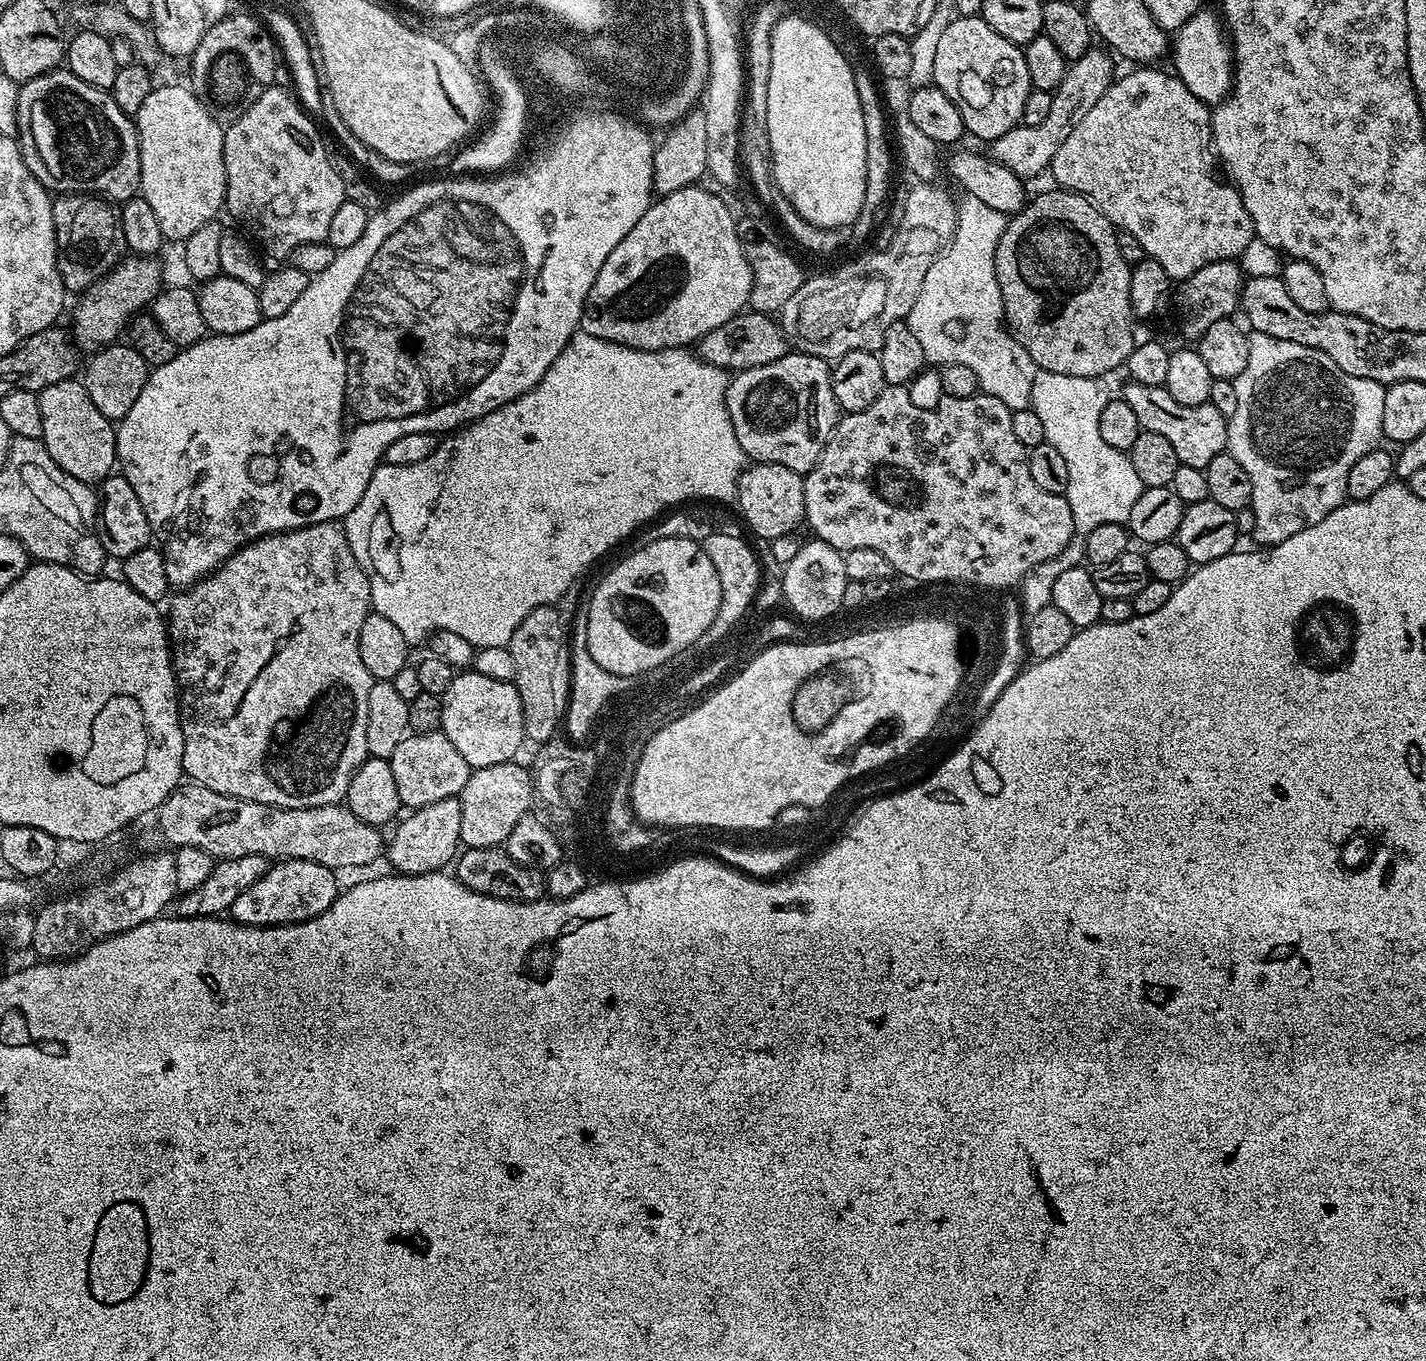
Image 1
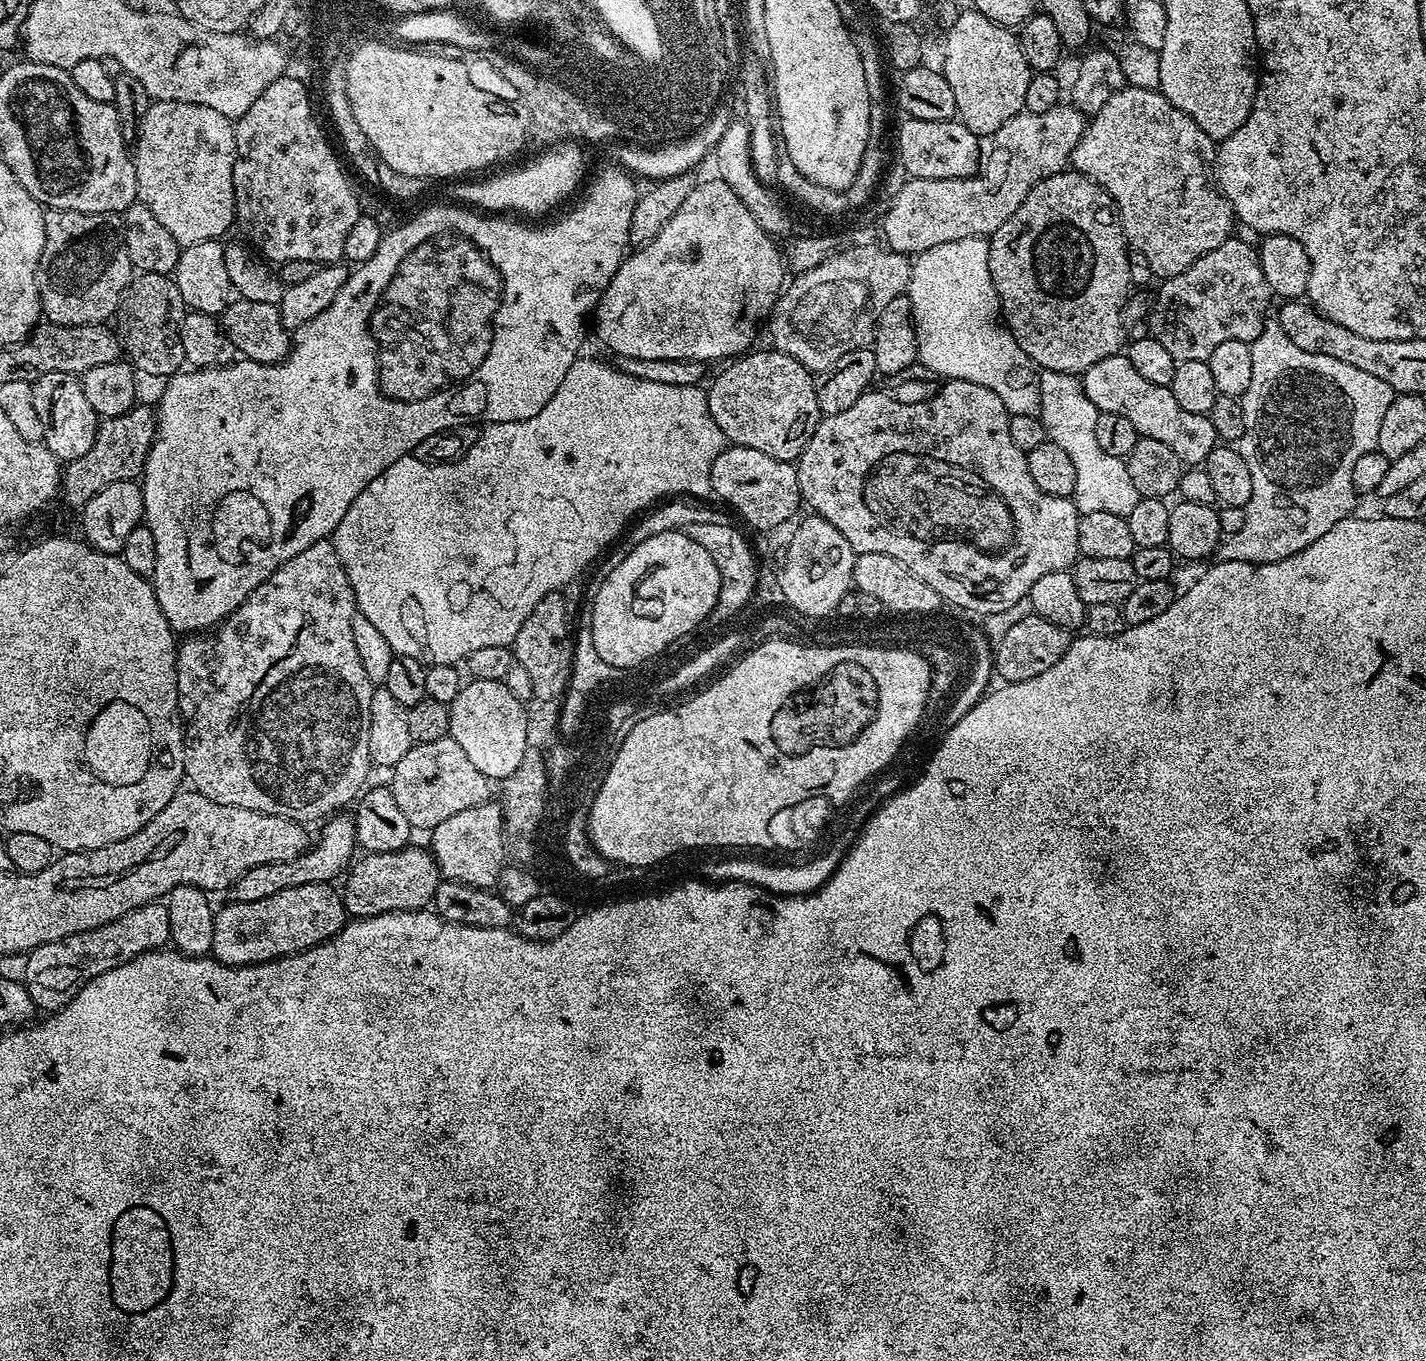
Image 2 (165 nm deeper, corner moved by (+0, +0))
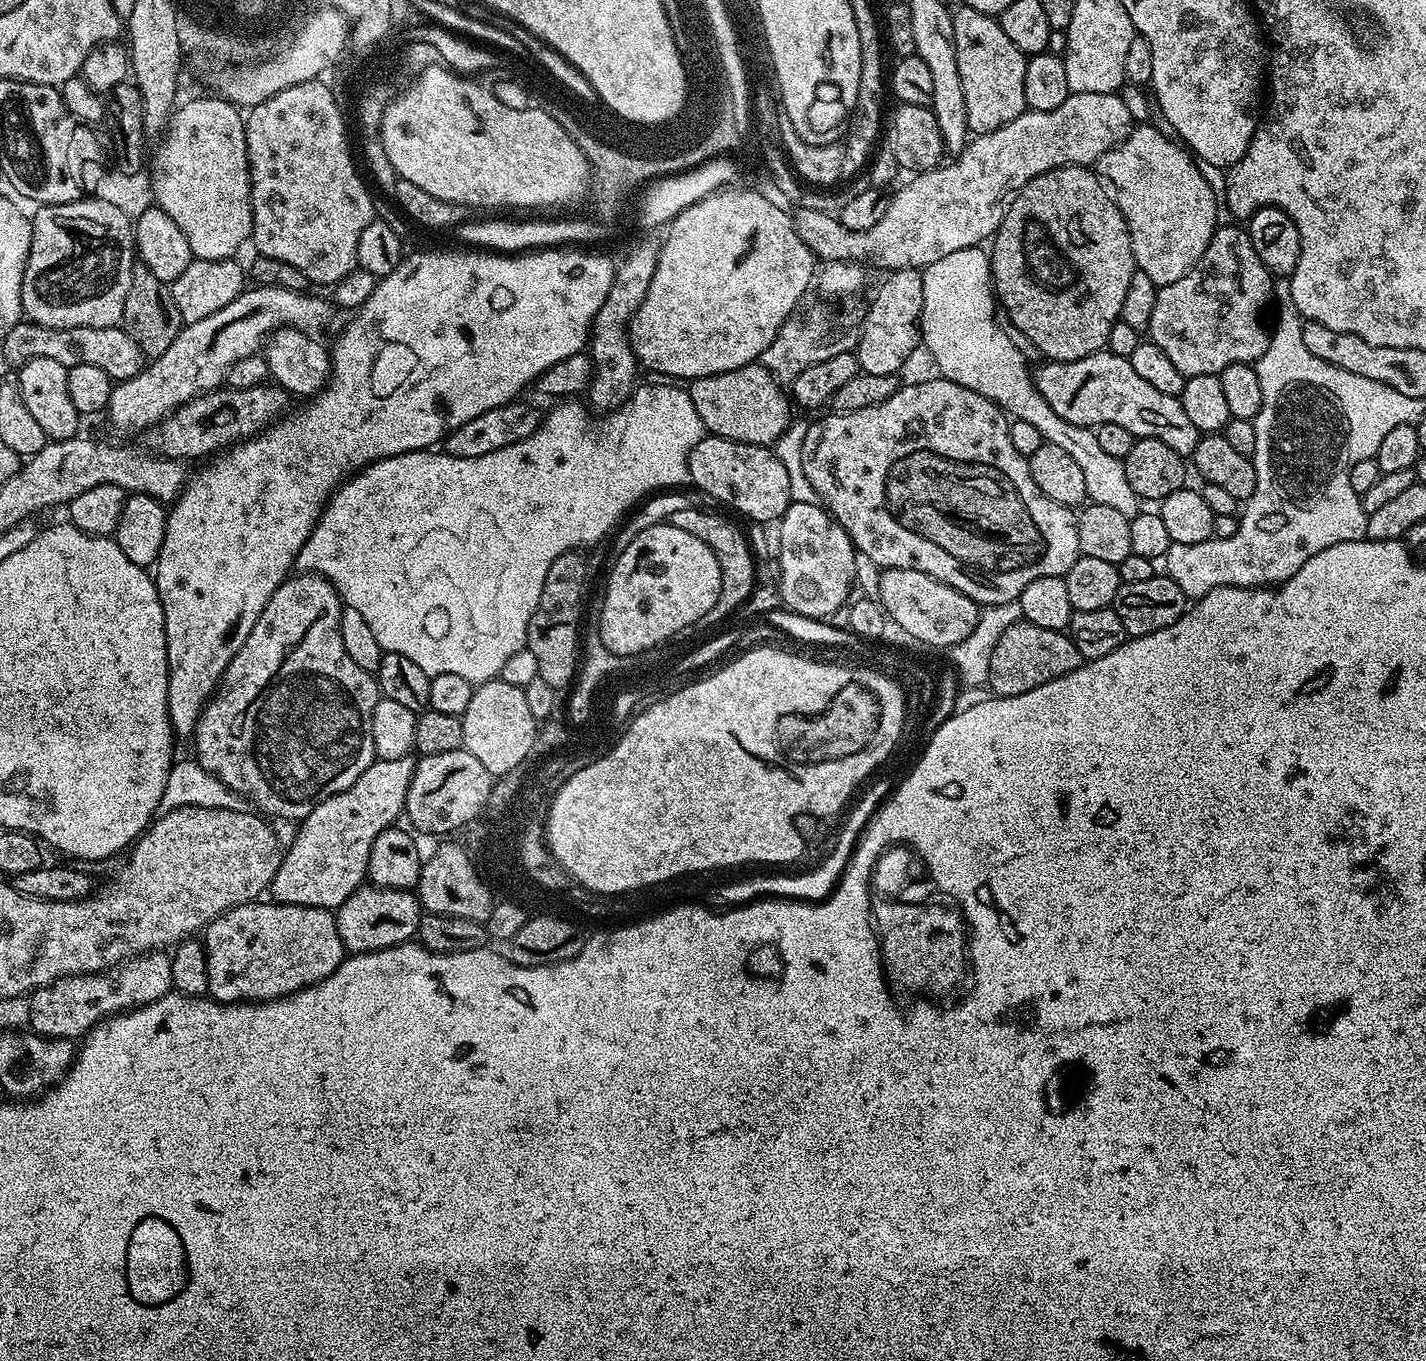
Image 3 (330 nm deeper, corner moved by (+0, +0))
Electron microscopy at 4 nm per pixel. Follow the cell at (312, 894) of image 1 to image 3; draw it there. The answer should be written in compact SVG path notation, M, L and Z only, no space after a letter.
M253 902L250 904L239 904L233 908L225 910L221 916L216 916L208 923L207 928L202 932L202 943L204 952L208 955L206 958L206 970L208 971L208 990L207 995L211 999L220 1001L221 1004L230 1004L233 1002L259 1002L270 1000L277 996L286 996L289 992L299 992L301 988L306 988L310 984L315 984L317 980L323 980L324 977L331 974L334 969L346 959L344 943L342 938L338 938L338 926L336 917L327 908L315 908L314 906L294 906L293 904L277 904L267 902Z

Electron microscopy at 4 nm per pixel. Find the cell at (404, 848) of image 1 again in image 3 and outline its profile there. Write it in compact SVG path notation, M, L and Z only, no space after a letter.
M368 882L354 890L354 894L350 894L350 898L346 898L346 902L342 902L342 906L335 909L334 915L338 926L338 938L342 938L345 953L355 954L377 952L395 944L411 941L420 931L422 909L420 897L415 891L378 888Z

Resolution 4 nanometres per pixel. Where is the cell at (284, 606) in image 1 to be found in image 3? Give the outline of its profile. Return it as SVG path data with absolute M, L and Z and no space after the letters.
M301 571L299 574L292 574L285 579L283 584L274 590L270 602L262 610L258 622L250 630L242 650L234 654L230 666L224 671L224 677L216 685L216 691L212 693L212 699L205 704L200 717L196 723L194 741L196 740L196 752L194 759L210 774L214 774L222 781L228 789L236 793L237 797L249 800L265 817L280 816L284 822L299 822L314 810L326 798L354 786L362 774L376 759L374 750L374 738L372 737L372 715L374 706L382 698L380 685L373 673L362 670L350 654L346 654L346 646L342 646L342 634L340 633L340 613L342 601L336 587L326 576L317 576L315 572Z

